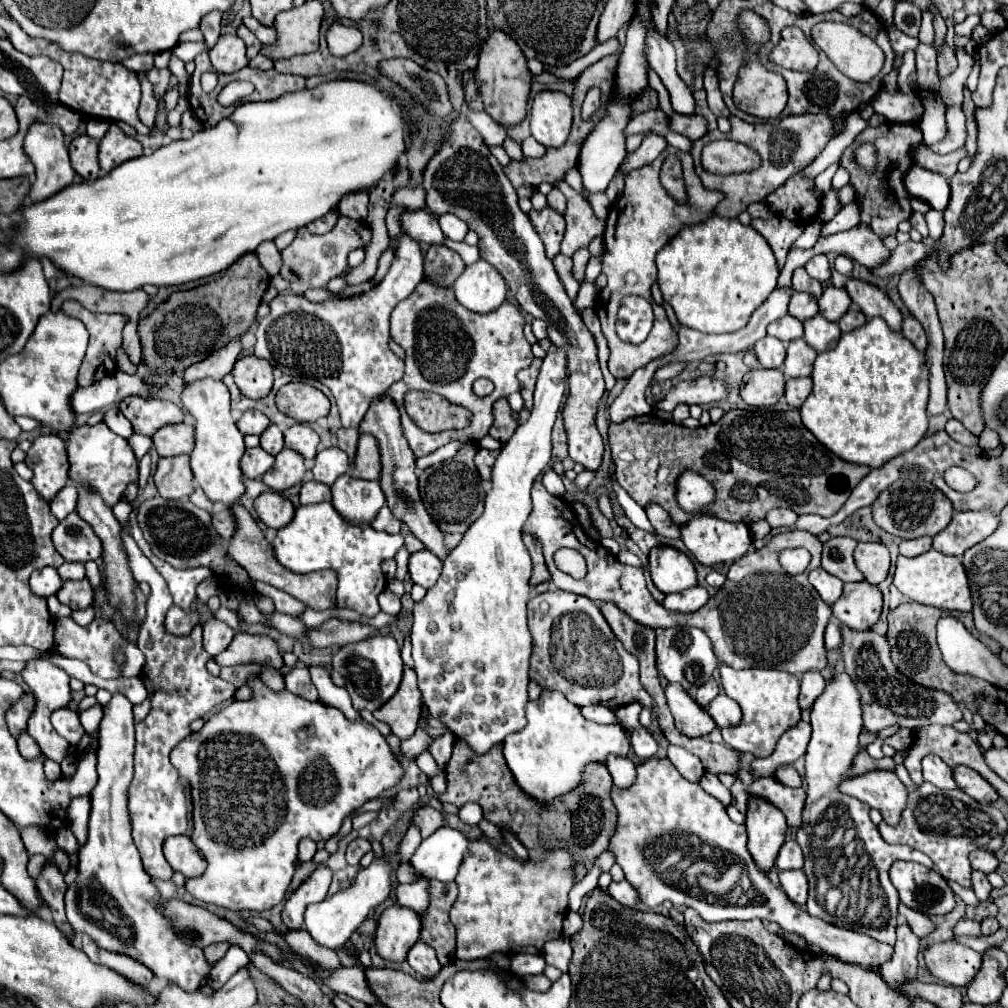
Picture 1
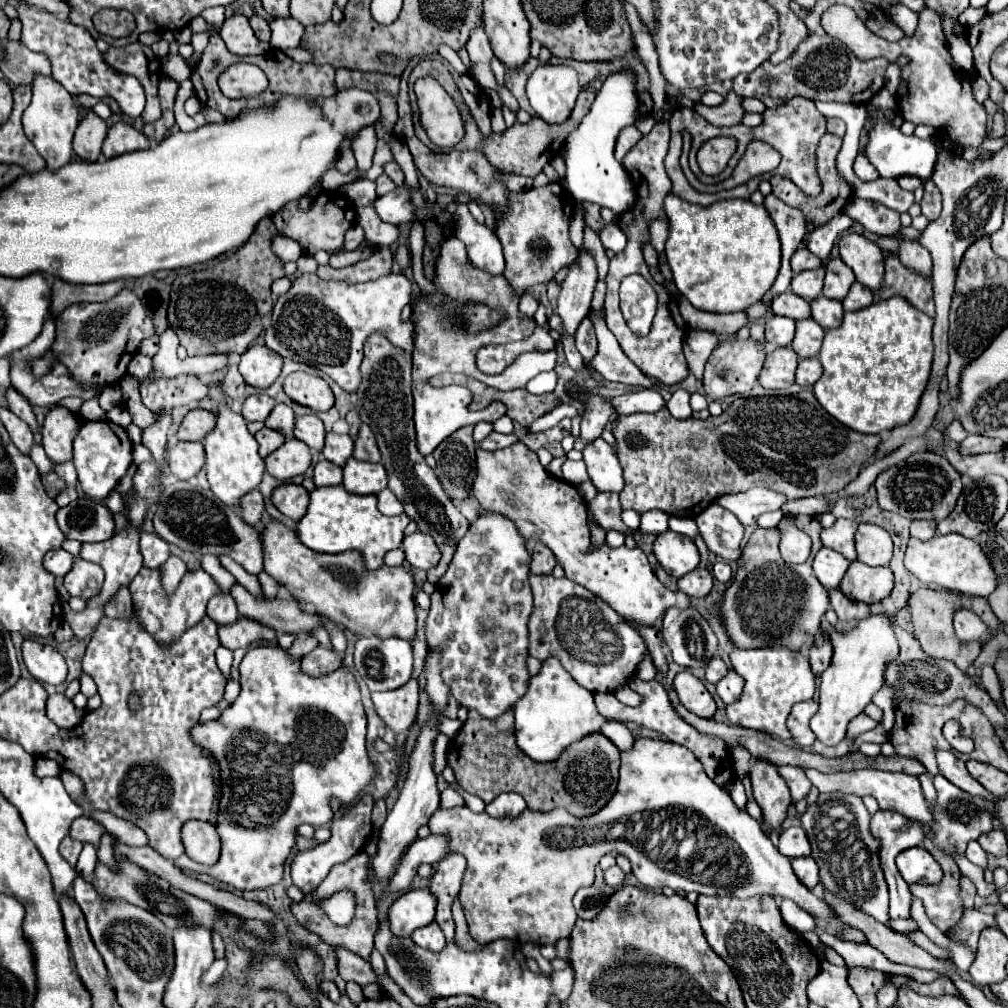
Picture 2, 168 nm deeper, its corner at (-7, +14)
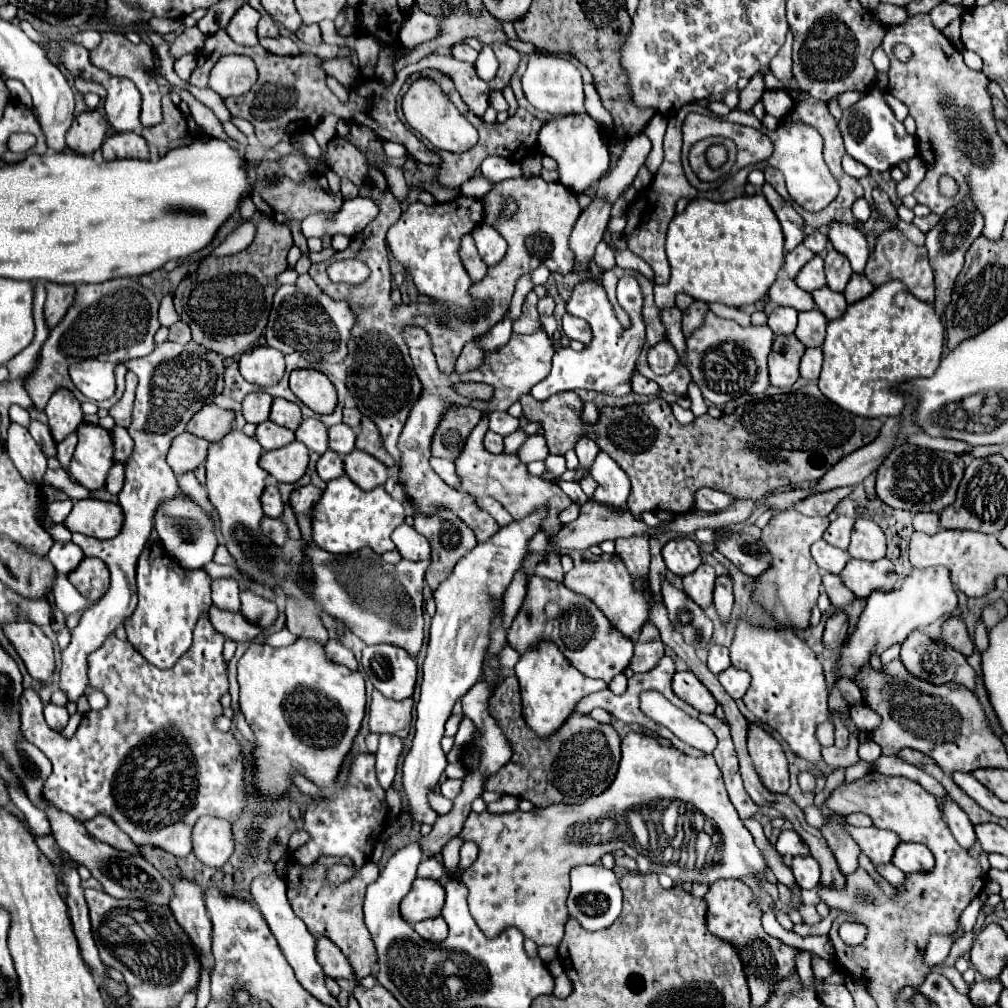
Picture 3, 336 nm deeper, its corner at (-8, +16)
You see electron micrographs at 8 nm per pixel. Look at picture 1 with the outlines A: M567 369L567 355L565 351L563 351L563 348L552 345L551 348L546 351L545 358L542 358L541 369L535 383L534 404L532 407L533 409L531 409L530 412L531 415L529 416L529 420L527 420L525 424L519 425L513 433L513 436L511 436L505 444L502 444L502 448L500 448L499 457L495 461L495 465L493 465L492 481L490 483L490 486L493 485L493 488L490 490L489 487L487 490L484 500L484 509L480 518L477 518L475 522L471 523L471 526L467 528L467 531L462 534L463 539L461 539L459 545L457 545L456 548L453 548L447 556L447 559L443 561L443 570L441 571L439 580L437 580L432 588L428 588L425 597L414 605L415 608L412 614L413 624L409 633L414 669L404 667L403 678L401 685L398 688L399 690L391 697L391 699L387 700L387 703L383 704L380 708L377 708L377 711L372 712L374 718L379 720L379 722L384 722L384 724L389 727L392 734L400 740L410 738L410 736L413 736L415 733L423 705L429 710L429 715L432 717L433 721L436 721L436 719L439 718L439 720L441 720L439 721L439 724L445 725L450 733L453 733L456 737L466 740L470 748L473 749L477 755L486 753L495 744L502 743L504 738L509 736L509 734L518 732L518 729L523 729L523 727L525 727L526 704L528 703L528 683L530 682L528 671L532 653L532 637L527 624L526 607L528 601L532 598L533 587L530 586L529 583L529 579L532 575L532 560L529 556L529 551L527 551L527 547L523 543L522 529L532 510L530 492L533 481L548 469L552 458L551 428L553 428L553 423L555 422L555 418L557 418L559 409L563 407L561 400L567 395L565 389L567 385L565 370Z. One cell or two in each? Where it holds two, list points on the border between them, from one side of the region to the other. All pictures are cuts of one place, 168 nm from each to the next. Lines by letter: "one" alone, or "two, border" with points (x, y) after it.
A: two, border (414, 669), (418, 687), (423, 704)

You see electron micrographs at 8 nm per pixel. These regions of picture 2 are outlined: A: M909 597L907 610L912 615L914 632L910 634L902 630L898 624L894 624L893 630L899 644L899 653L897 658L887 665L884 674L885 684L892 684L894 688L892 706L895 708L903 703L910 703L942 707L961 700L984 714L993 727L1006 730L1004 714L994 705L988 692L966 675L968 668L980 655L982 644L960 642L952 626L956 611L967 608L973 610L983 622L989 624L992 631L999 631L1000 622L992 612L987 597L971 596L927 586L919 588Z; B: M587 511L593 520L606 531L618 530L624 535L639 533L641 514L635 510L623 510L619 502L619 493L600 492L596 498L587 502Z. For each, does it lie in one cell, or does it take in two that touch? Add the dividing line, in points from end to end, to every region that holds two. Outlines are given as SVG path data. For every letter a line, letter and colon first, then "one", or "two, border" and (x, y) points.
A: two, border (913, 634), (919, 647), (928, 656), (947, 659), (965, 673)
B: two, border (623, 510), (619, 514), (621, 520), (632, 529), (637, 529)

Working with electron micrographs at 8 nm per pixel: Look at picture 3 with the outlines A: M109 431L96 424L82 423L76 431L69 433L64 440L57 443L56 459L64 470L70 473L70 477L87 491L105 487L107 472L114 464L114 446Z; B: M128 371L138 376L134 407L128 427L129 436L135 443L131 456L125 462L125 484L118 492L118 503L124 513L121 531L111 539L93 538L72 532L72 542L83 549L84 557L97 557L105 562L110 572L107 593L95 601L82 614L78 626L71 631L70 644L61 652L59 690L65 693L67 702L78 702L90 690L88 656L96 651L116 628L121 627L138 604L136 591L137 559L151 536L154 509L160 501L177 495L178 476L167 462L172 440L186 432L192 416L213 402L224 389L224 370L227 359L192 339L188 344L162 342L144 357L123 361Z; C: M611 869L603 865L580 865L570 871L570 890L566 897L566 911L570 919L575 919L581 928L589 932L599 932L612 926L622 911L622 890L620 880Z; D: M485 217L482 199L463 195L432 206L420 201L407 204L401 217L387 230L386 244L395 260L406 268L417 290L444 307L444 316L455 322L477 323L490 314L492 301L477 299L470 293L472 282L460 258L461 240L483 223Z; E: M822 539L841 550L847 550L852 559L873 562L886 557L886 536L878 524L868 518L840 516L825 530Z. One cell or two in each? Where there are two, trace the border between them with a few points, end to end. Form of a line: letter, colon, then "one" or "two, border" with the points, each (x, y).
A: two, border (76, 431), (77, 441), (70, 457), (68, 470)
B: one
C: one
D: one
E: two, border (855, 519), (850, 531), (847, 549)

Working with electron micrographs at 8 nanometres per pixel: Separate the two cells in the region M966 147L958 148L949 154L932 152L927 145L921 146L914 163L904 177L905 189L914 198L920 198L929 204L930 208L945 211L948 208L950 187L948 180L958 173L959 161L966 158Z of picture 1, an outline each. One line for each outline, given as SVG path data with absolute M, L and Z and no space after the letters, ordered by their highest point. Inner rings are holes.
M924 145L919 148L913 159L914 163L919 164L919 166L923 166L931 172L938 172L947 180L950 180L955 173L958 173L957 164L959 164L959 161L967 156L966 147L958 148L958 150L949 152L949 154L938 154Z
M912 163L904 180L905 189L908 189L914 198L924 200L930 208L937 211L945 211L945 208L948 208L950 187L943 175Z

